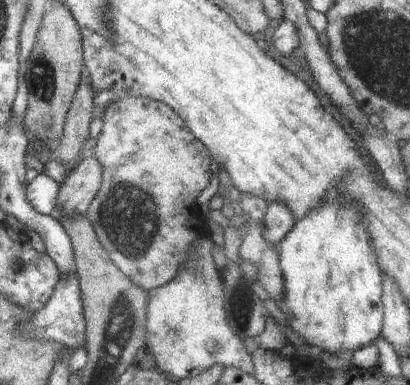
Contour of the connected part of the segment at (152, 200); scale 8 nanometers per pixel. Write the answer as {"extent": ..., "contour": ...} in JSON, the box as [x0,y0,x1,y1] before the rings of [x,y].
{"extent":[86,96,212,292],"contour":[[[126,96],[118,101],[112,101],[105,107],[102,113],[103,126],[100,137],[96,142],[94,156],[103,166],[103,185],[100,188],[99,195],[95,197],[95,201],[91,204],[86,216],[98,241],[108,254],[110,261],[135,285],[146,292],[158,289],[167,283],[170,283],[185,268],[185,265],[191,260],[191,255],[197,250],[197,243],[203,238],[211,234],[210,228],[206,225],[206,216],[204,211],[198,206],[196,199],[201,192],[209,184],[212,173],[210,172],[211,153],[208,148],[201,144],[185,123],[177,116],[172,108],[159,101],[154,101],[143,97]]]}

